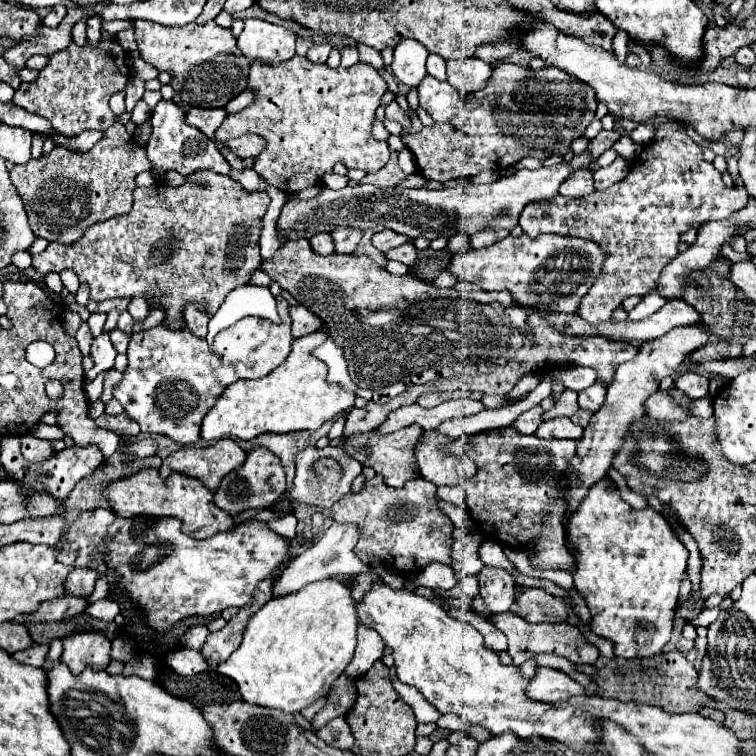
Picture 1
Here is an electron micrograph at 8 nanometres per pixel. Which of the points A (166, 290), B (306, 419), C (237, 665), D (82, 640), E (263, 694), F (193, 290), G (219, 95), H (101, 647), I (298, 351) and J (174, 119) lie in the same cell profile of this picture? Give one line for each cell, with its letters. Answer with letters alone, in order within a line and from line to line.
A F
B I
C E
D H
G
J

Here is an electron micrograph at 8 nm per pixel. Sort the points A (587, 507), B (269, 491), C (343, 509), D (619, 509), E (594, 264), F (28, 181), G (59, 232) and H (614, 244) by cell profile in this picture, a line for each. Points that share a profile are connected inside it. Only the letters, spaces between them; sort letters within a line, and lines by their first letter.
A D
B
C
E
F G
H

